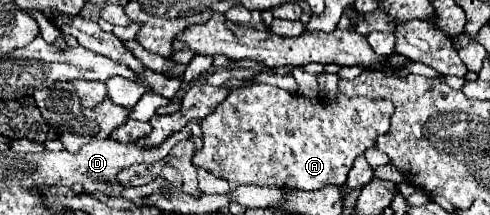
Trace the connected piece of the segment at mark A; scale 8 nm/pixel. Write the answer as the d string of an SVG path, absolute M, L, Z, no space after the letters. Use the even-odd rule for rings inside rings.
M250 85L232 89L214 113L200 121L204 147L196 151L192 165L228 181L230 189L240 185L296 187L318 191L326 185L344 185L356 157L376 147L376 137L388 133L394 113L392 101L346 97L304 99L272 85Z

